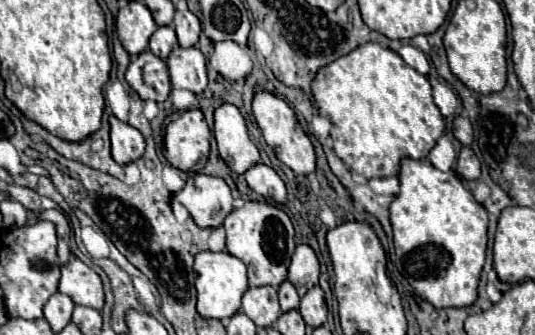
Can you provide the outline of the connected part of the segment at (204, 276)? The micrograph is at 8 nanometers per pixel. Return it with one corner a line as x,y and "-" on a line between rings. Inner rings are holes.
199,252
195,256
195,288
197,288
197,312
203,318
229,318
241,306
241,296
247,290
247,268
229,252

